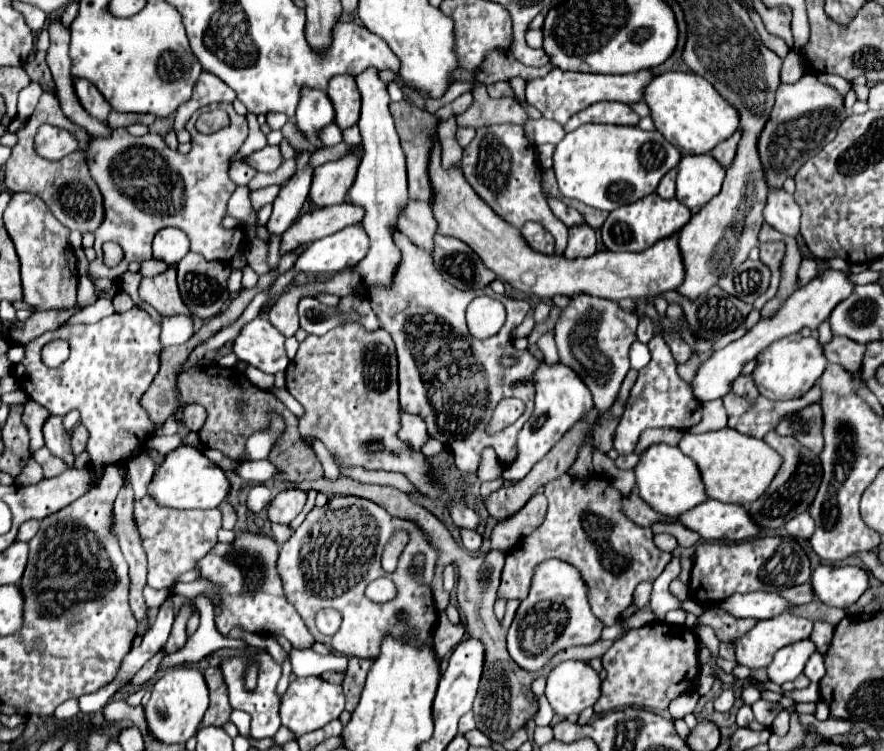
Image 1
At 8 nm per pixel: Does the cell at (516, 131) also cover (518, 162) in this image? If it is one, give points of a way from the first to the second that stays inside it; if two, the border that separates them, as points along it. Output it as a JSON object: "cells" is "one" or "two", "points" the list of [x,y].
{"cells":"one","points":[[513,147]]}

